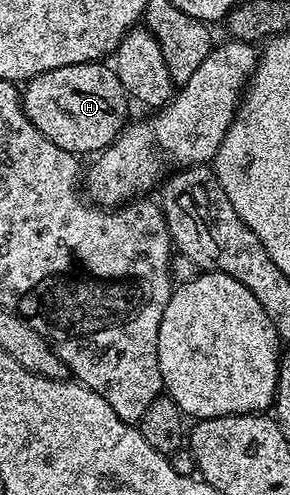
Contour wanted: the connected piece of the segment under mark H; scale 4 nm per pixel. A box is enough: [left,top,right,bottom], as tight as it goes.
[21,61,130,155]

